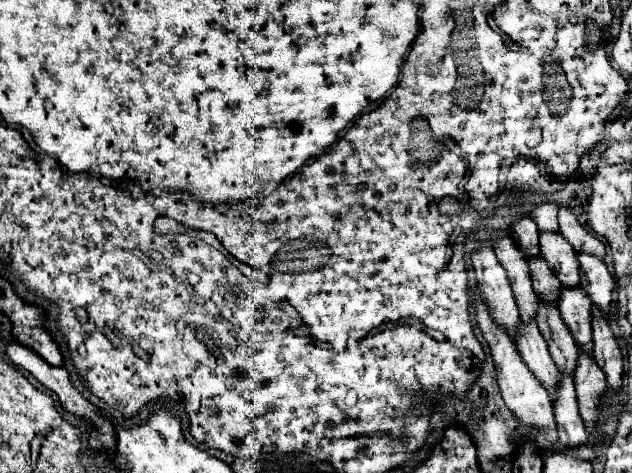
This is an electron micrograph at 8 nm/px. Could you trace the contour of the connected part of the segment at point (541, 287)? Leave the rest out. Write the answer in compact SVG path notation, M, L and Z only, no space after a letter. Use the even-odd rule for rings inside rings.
M531 256L531 258L527 258L527 262L529 262L531 280L533 280L533 288L535 288L537 296L541 300L553 300L555 302L559 296L559 290L561 290L561 282L553 274L553 270L545 262L545 258Z

